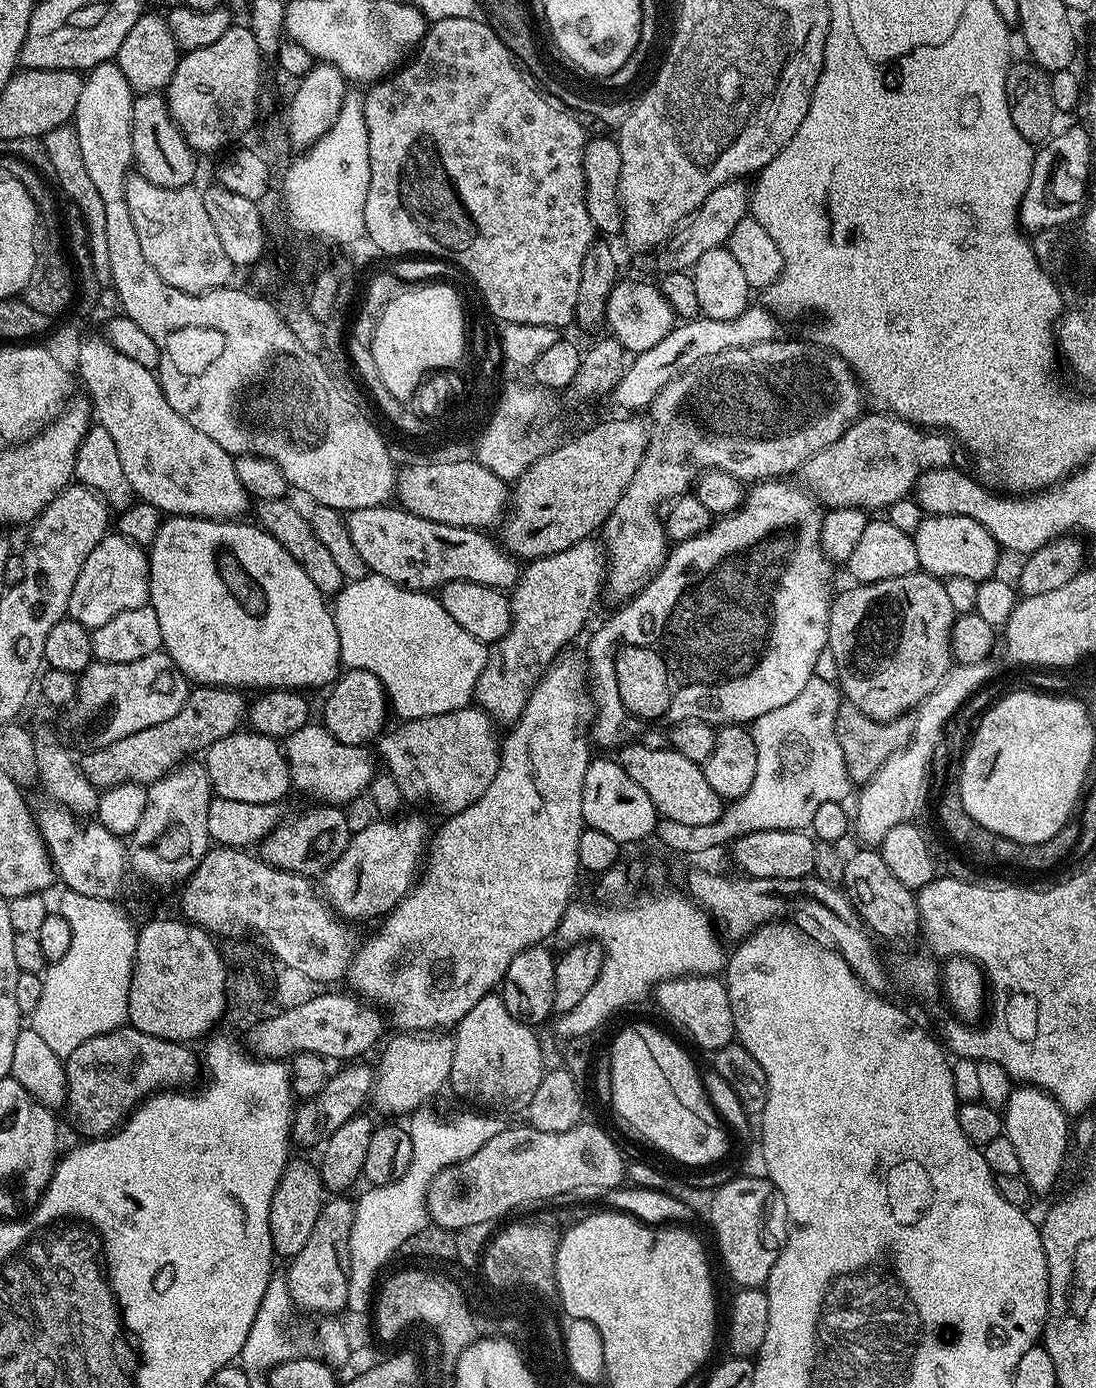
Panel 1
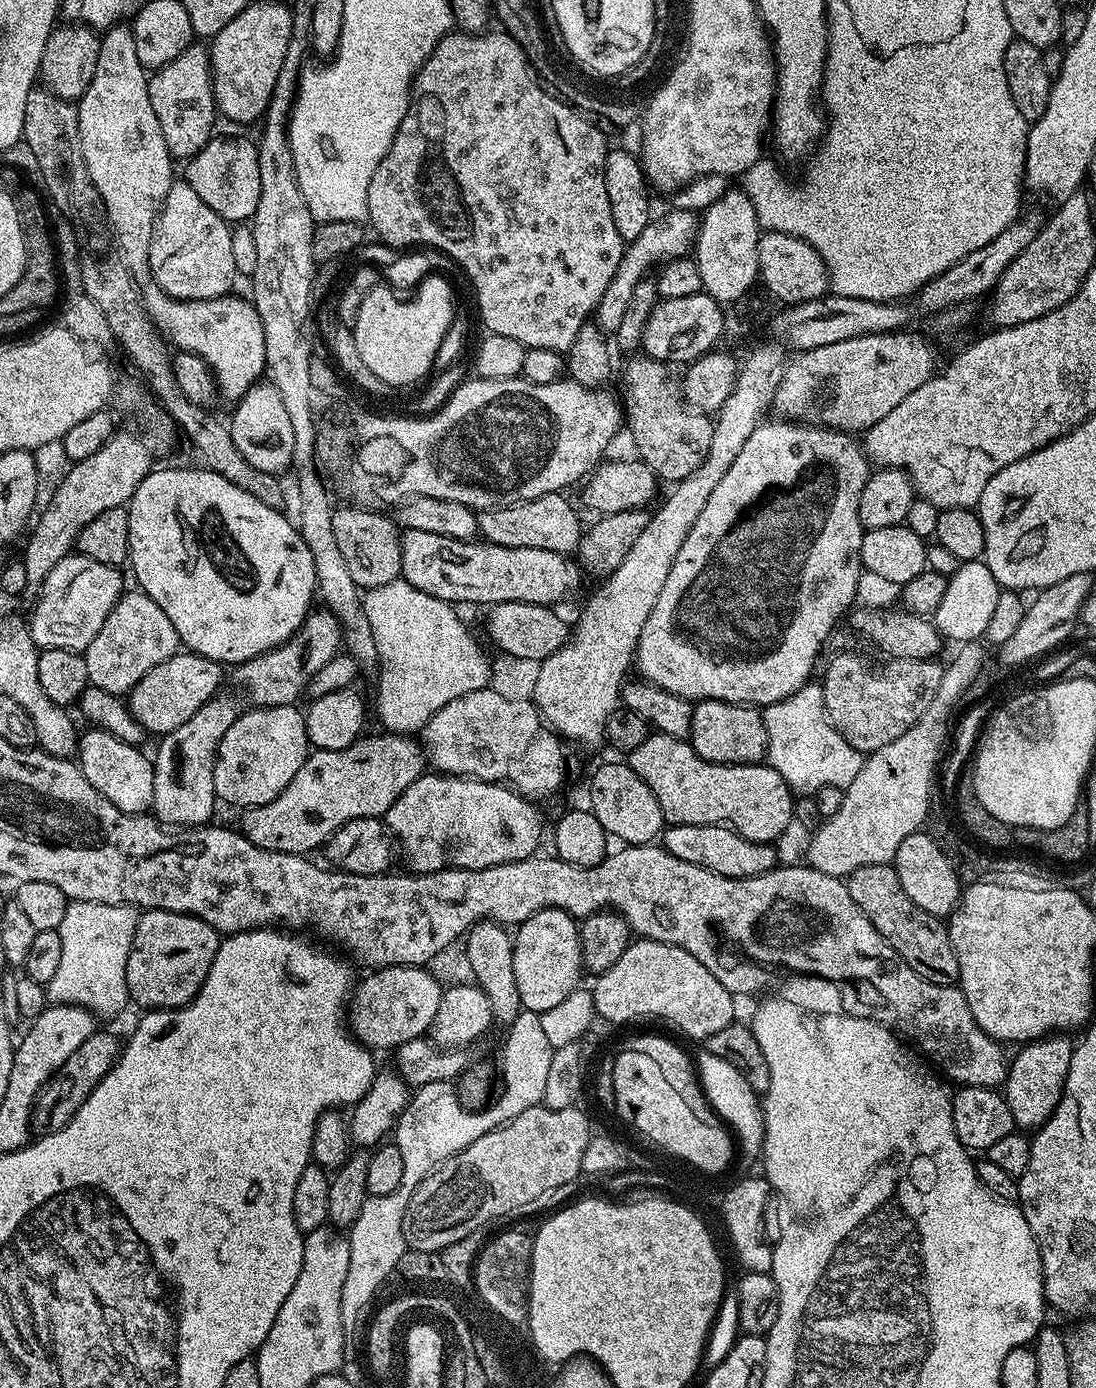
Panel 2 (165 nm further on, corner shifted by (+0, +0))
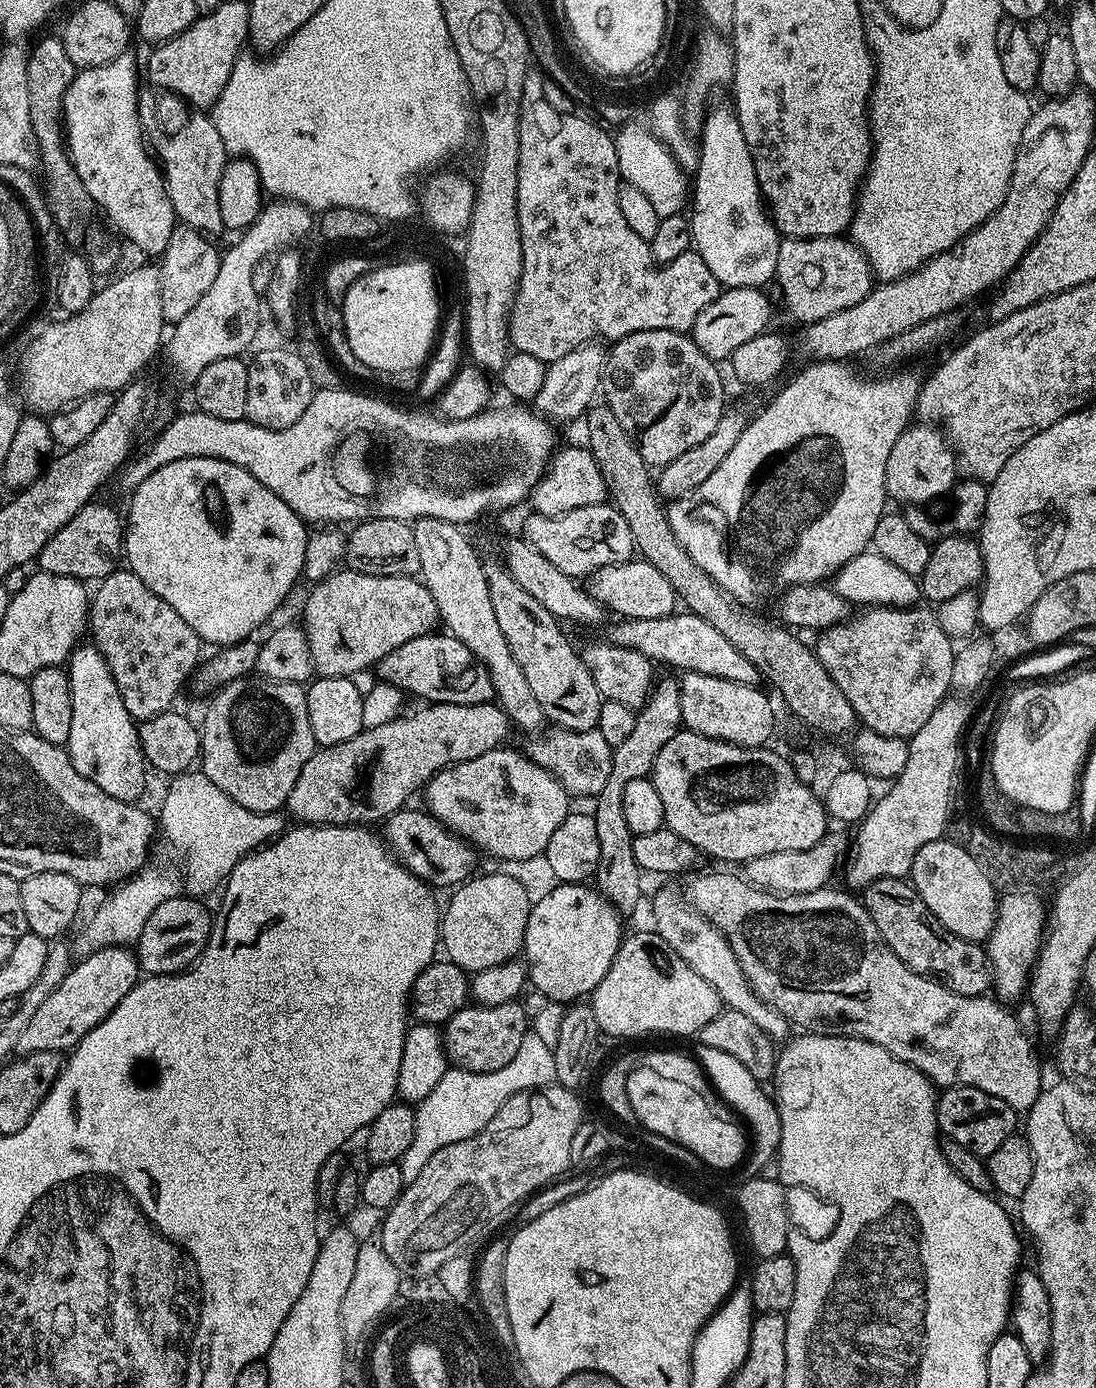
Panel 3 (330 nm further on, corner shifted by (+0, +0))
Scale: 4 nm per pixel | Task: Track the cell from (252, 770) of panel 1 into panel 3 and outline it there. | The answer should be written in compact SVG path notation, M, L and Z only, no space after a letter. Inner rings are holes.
M241 678L223 685L212 698L204 712L204 724L199 725L199 767L222 794L230 794L246 809L281 811L302 766L318 748L314 730L310 730L307 691L290 682Z

